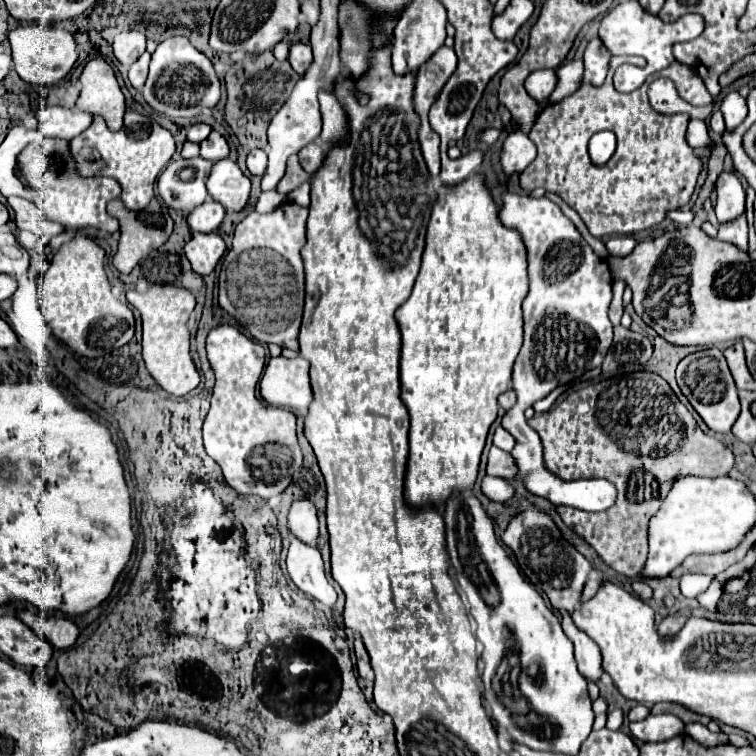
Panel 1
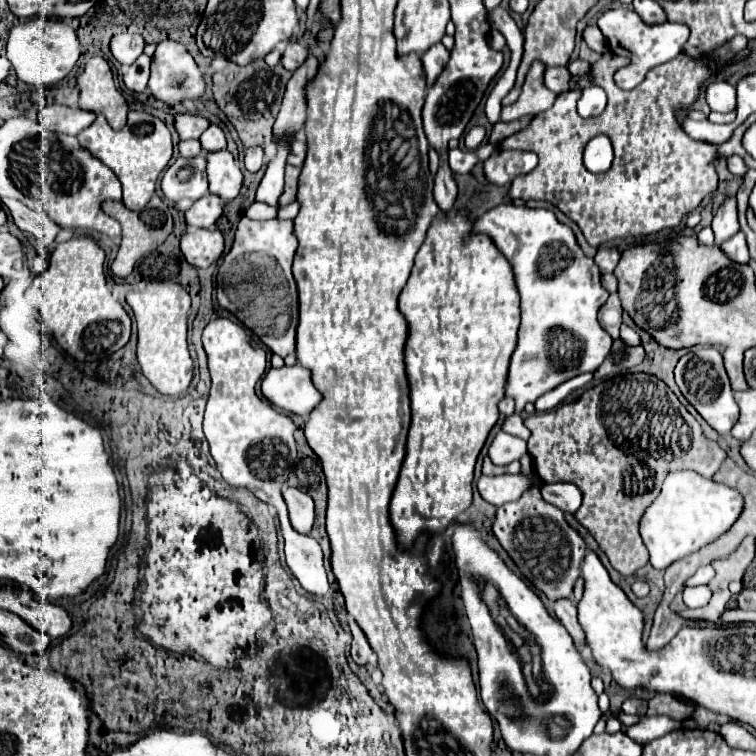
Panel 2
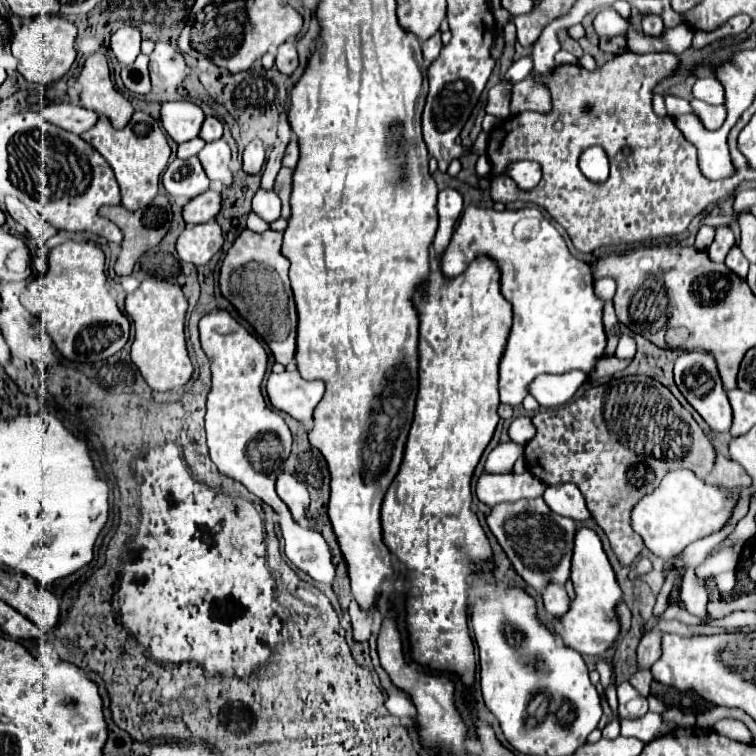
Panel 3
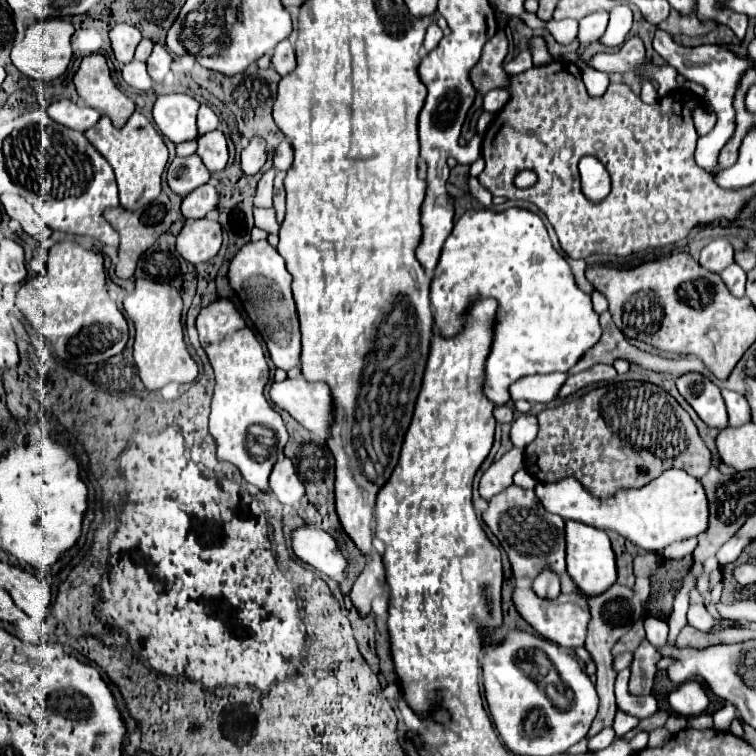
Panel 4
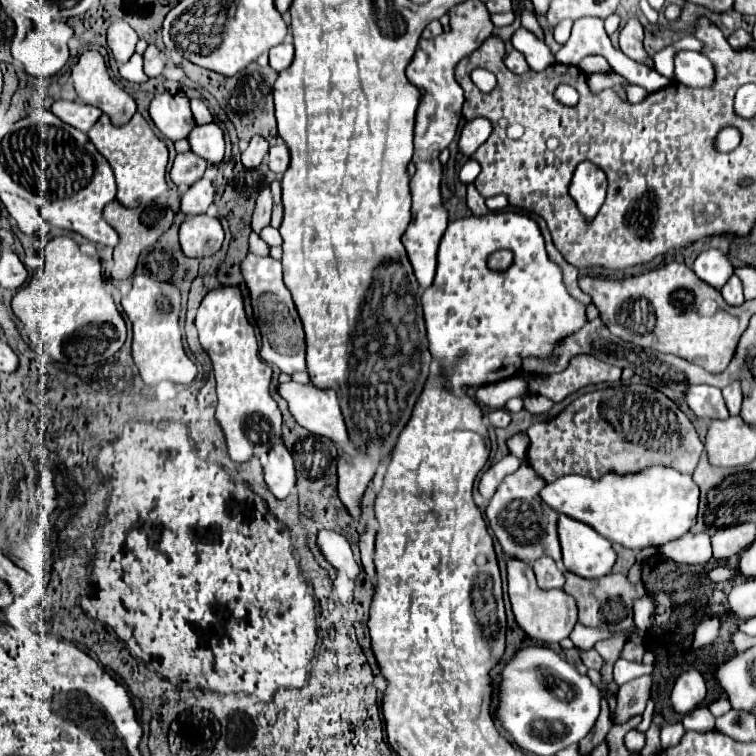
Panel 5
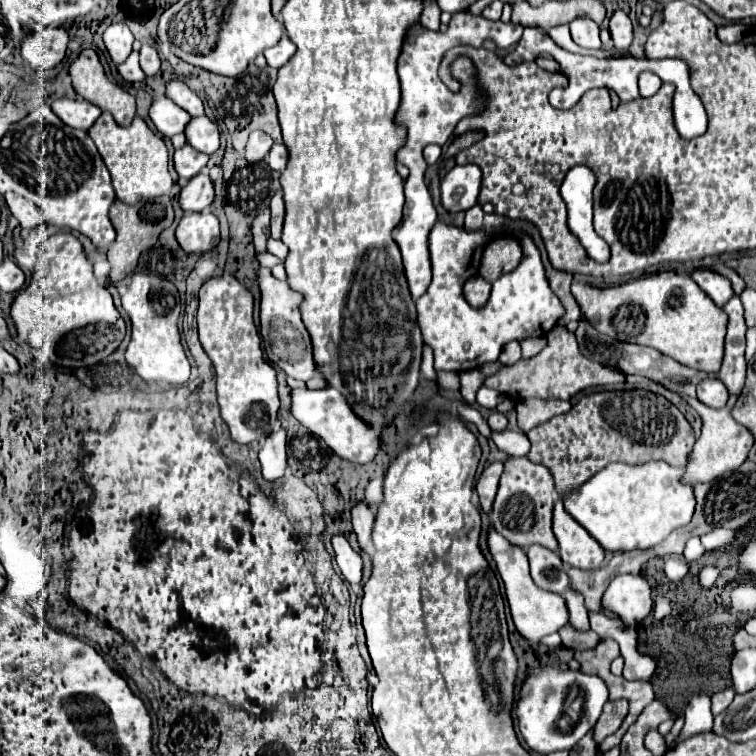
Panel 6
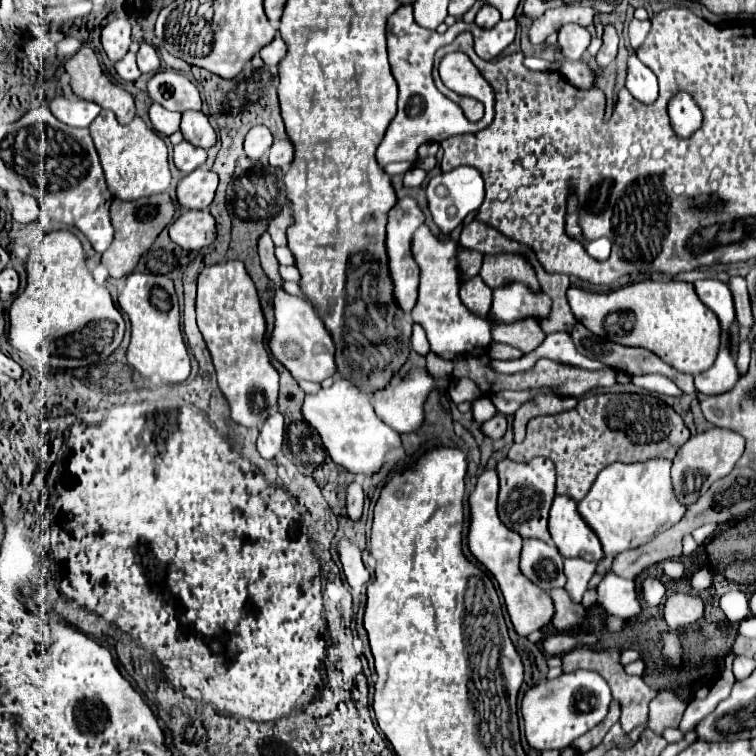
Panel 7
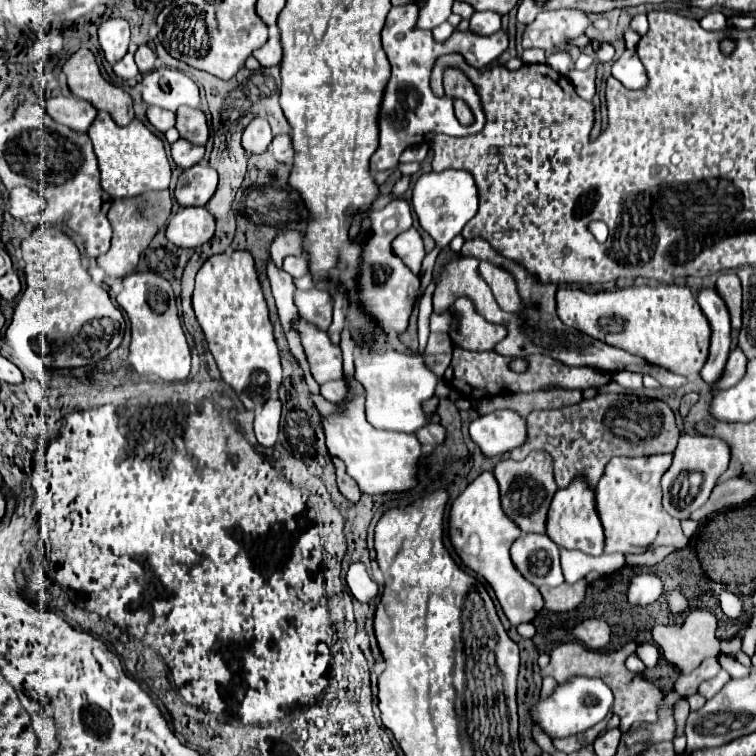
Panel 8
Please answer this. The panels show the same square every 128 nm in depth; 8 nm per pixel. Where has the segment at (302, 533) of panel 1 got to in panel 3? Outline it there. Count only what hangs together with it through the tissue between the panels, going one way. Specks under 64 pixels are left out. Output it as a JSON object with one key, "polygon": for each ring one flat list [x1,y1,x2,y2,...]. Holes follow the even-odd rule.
{"polygon":[[284,472,276,482,276,492,284,500,284,504,290,508,292,518,298,522,302,516,306,516,310,506,310,496,304,484,300,484,294,476]]}

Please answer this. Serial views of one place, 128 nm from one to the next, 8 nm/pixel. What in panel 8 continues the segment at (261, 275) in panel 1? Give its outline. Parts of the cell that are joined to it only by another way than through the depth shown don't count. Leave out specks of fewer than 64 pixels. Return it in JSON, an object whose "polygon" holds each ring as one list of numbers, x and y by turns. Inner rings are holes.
{"polygon":[[296,318,294,330,300,336,310,374,318,384,342,378,342,352,332,344,328,334,304,318]]}

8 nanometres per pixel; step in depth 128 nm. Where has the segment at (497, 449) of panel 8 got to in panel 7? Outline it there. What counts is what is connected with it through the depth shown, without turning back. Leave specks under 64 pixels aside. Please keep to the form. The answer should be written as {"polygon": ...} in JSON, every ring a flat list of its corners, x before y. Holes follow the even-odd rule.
{"polygon":[[496,414,496,416,492,416,488,422,484,422,482,424,482,430,484,430,484,434,486,436,490,436,490,438,502,438,504,436,504,432,506,432,506,418,504,418,504,414]]}

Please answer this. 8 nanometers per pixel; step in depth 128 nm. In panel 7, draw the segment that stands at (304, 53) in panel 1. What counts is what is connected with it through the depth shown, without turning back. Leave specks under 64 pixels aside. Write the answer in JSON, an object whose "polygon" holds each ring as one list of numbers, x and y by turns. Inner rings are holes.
{"polygon":[[276,34,276,38,268,46,264,46,260,56,262,56,266,66,278,66,280,60,286,56,286,50,288,50,286,42,280,38,280,34]]}

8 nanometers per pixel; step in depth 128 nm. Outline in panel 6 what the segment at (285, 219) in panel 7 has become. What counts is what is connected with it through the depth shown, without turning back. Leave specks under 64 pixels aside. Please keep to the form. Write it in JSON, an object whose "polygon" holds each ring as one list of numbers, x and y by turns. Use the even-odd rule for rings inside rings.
{"polygon":[[280,190,272,196,270,208,272,208,272,226,270,226,272,228,272,238,280,238,282,222,284,222,284,200,282,200,282,192]]}

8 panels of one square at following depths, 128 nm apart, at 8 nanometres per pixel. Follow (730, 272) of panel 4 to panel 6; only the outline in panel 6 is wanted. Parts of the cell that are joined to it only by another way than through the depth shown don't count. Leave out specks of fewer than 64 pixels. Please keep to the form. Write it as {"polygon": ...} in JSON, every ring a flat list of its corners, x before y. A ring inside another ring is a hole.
{"polygon":[[734,294,734,298,730,298,724,304,724,310,730,316,730,322,728,322,728,334,726,334,724,362,718,376,726,384,730,396,738,396,742,392,744,378,746,378,746,358,744,358,746,324,744,324,744,308,742,308,740,296]]}

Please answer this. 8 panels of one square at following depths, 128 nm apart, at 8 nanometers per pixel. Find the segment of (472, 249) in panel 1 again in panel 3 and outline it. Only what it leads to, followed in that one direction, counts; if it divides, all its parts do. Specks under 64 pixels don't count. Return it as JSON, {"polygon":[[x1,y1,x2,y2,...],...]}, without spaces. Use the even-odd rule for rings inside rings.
{"polygon":[[476,256,474,262,468,264,468,268,454,276,454,278,446,278,440,270,440,260,434,262,430,274,428,274,428,282,426,286,422,284,416,292,414,292,414,306,418,306,418,318,420,318,420,338,418,338,418,356,420,356,420,374,418,374,418,398,416,398,416,412,414,412,414,422,408,434,408,442,406,442,406,452,404,452,404,460,402,466,394,478,394,482,390,484,384,504,382,504,382,530,384,530,384,542,390,548,390,552,408,566,408,576,412,578,410,584,410,592,408,592,408,632,410,632,410,646,412,646,412,656,416,662,420,664,428,664,436,670,450,670,456,672,464,678,464,682,472,682,474,680,474,670,476,670,476,660,474,660,474,644,472,638,468,634,468,606,466,606,466,588,470,586,470,580,474,576,474,572,486,568,492,568,492,550,490,544,486,540,486,534,476,518,476,514,470,510,472,504,472,494,470,494,470,482,472,482,472,472,484,452,484,448,488,446,488,442,492,440,492,434,496,430,496,424,500,420,498,416,498,366,500,366,500,358,504,354,506,348,506,340,512,328,512,304,502,296,500,292,500,268,492,258,486,256]]}

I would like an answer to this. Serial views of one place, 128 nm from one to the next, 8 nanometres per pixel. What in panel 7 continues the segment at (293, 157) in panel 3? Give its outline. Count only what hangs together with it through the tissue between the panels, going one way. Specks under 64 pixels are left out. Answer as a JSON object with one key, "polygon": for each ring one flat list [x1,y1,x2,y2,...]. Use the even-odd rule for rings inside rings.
{"polygon":[[274,140,274,144,270,146,270,152,268,152,268,164,272,168,286,170,292,162,292,156,294,156,294,146,290,140]]}

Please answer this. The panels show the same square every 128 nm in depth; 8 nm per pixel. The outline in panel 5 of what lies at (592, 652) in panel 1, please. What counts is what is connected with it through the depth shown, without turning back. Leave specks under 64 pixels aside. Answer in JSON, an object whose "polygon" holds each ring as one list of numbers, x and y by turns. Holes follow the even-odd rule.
{"polygon":[[538,558,534,564,534,574,538,580,538,586,542,590,550,590,550,588,562,588,564,586,564,572,558,568,558,564,552,558]]}

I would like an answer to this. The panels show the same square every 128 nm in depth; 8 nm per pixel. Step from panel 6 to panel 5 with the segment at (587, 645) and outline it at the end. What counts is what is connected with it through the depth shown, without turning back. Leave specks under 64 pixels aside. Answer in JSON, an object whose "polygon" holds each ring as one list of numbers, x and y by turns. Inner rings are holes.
{"polygon":[[588,650,588,652,580,652,580,658,584,660,584,664,588,666,588,668,592,668,592,670,596,670,596,672,600,672,604,666,604,662,602,662,602,658,600,658,600,654,598,652,594,652,594,650]]}

